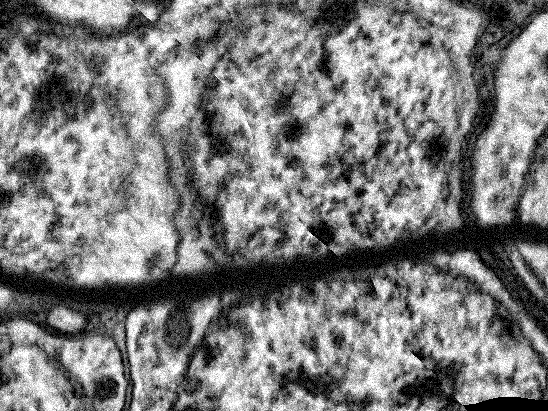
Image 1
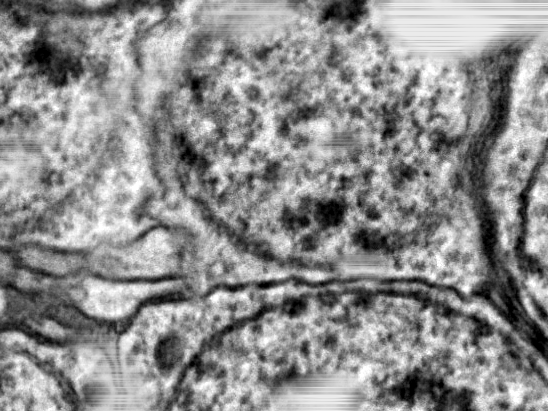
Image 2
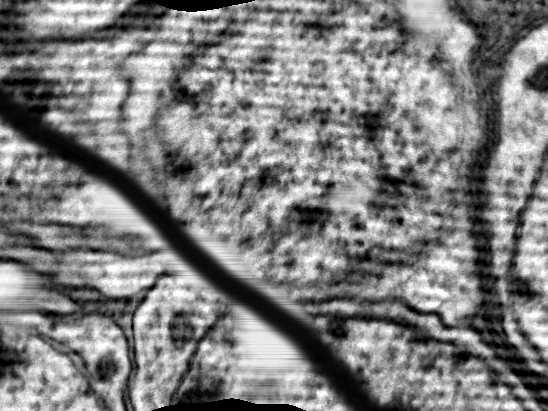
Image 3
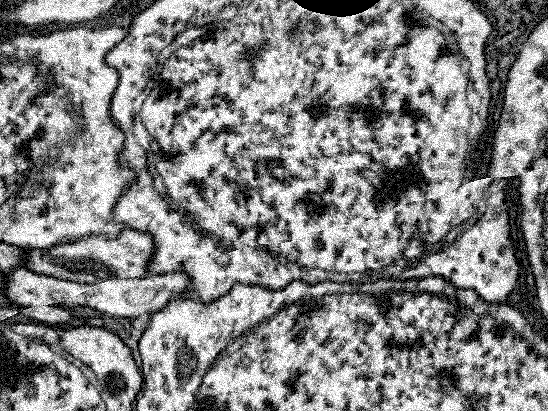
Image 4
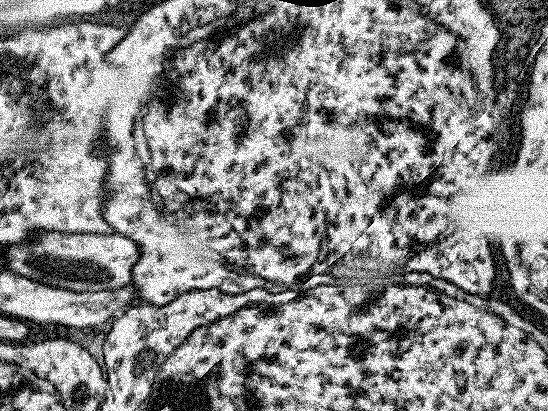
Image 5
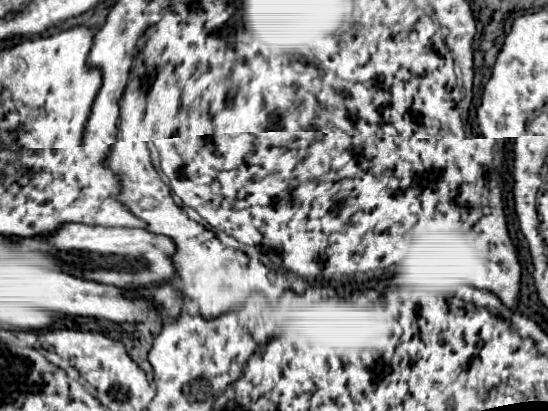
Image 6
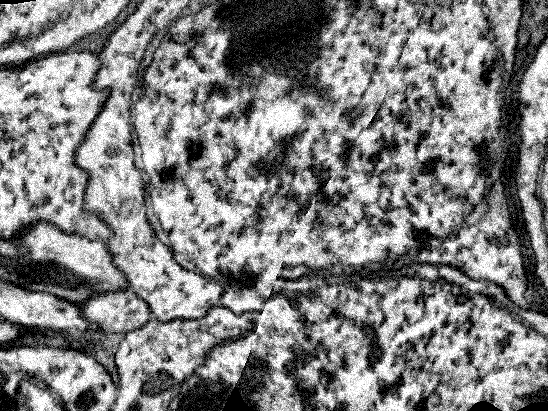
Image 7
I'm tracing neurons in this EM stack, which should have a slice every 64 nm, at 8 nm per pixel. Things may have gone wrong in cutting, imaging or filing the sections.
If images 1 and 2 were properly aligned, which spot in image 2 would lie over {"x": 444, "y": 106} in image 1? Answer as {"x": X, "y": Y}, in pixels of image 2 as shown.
{"x": 453, "y": 105}

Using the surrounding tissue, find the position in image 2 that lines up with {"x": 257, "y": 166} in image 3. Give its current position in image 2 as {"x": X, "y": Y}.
{"x": 265, "y": 159}

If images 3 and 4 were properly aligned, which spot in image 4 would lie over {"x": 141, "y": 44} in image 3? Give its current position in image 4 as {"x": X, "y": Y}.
{"x": 128, "y": 37}

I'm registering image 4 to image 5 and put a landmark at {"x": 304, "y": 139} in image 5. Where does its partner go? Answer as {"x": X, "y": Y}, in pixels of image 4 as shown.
{"x": 291, "y": 132}

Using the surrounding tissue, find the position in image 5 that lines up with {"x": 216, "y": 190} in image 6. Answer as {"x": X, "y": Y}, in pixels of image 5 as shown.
{"x": 200, "y": 195}

